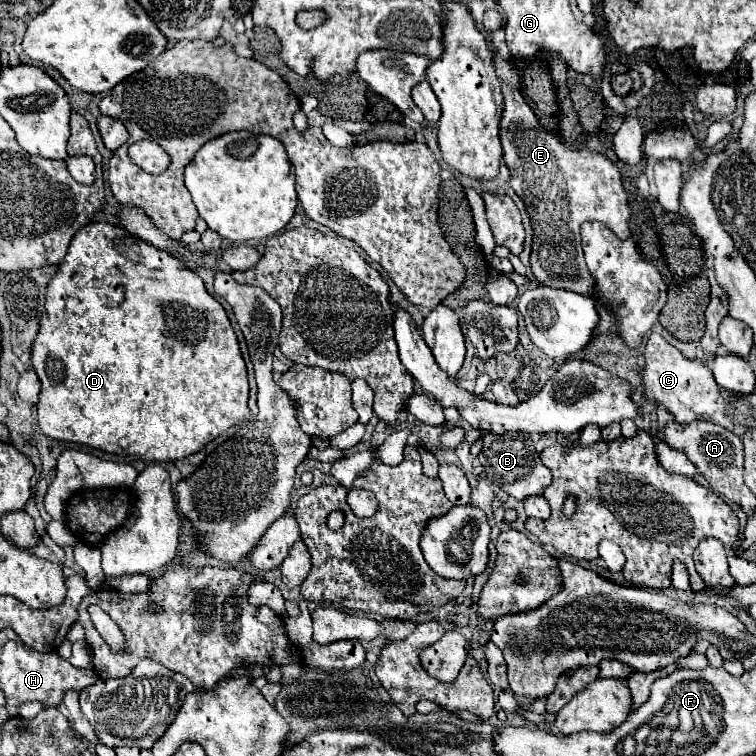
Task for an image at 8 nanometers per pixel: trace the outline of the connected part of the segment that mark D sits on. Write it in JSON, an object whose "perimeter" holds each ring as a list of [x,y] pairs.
{"perimeter":[[[90,222],[72,238],[64,262],[58,266],[56,276],[48,284],[46,310],[42,314],[40,332],[32,342],[32,368],[42,382],[38,402],[38,426],[42,434],[54,440],[78,442],[92,448],[100,448],[110,454],[136,456],[142,458],[144,462],[170,462],[202,450],[210,440],[226,432],[230,426],[250,420],[250,410],[246,406],[248,402],[246,364],[242,360],[236,334],[222,304],[206,292],[202,278],[188,266],[182,266],[178,258],[170,258],[170,254],[162,254],[162,250],[146,246],[146,242],[142,242],[128,230],[108,226],[104,222]]]}

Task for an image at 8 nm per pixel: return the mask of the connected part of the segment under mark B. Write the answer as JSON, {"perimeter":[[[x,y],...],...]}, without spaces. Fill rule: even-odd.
{"perimeter":[[[510,432],[510,434],[502,434],[502,436],[486,434],[484,446],[478,454],[478,460],[484,466],[486,476],[518,500],[524,500],[526,496],[542,494],[544,488],[550,486],[550,482],[552,482],[550,470],[542,464],[542,458],[534,448],[526,448],[526,440],[530,440],[530,438],[526,438],[518,432]]]}

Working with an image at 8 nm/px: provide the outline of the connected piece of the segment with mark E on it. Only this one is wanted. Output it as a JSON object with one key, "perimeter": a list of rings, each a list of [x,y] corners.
{"perimeter":[[[504,84],[502,94],[504,114],[500,122],[500,140],[510,170],[510,186],[524,200],[534,228],[530,256],[532,274],[542,286],[566,288],[598,302],[598,296],[594,294],[594,278],[590,278],[584,262],[580,224],[584,220],[600,220],[620,240],[630,236],[628,192],[622,184],[622,176],[608,158],[594,150],[566,148],[538,122],[518,88]]]}

